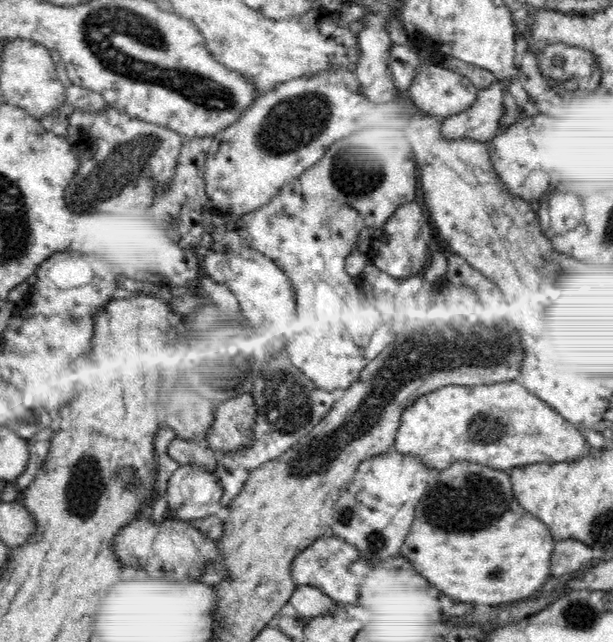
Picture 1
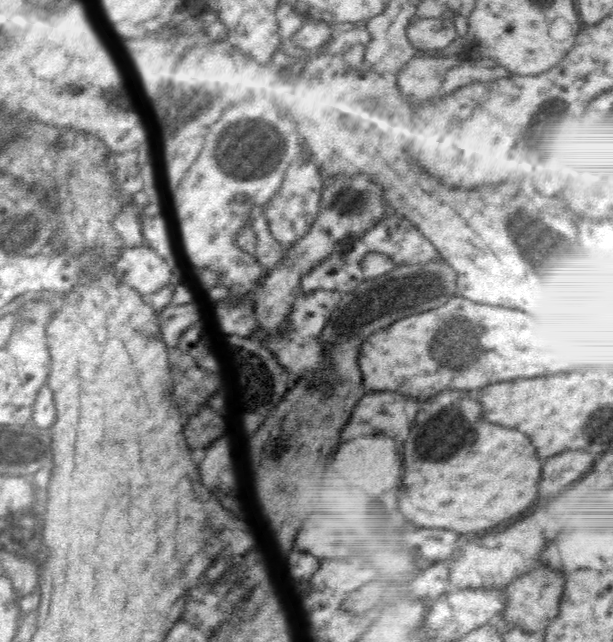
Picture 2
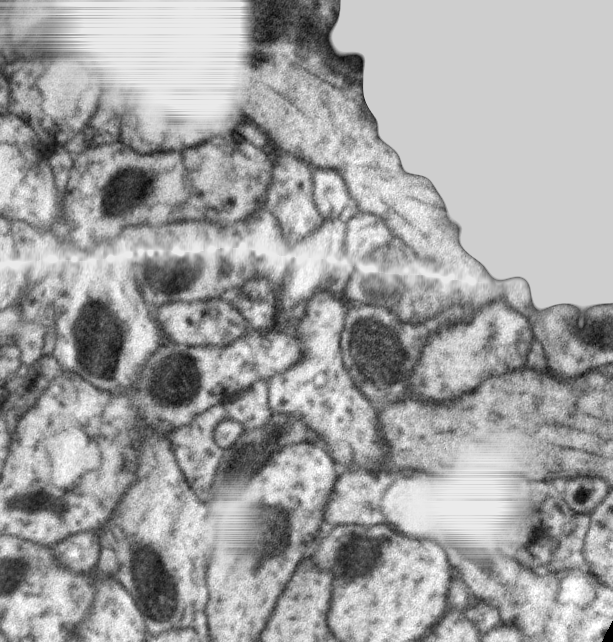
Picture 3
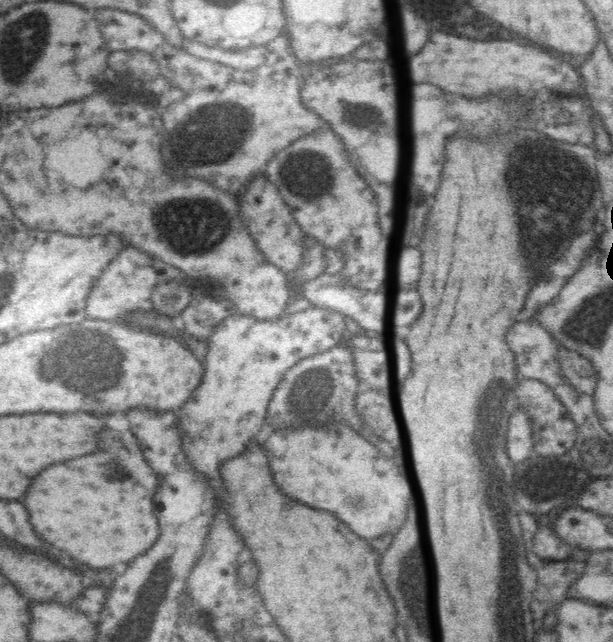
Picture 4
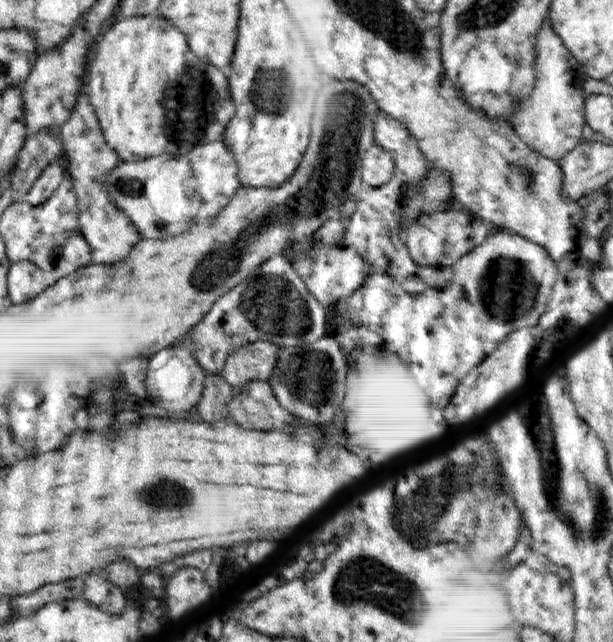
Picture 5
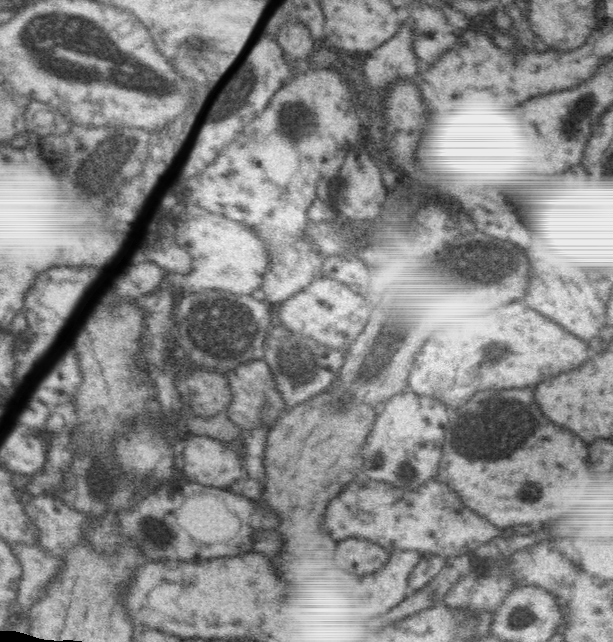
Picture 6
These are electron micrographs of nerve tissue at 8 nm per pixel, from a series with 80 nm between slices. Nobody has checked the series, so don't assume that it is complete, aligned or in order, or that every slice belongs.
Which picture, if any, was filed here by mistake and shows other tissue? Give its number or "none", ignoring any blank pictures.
none

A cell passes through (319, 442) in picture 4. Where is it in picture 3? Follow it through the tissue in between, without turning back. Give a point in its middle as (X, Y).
(457, 358)

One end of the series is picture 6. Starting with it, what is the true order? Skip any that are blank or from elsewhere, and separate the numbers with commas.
6, 1, 5, 2, 3, 4

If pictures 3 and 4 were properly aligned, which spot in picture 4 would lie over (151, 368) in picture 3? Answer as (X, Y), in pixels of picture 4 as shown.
(200, 201)

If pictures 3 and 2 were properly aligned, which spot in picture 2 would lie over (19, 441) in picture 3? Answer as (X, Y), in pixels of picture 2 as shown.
(496, 80)

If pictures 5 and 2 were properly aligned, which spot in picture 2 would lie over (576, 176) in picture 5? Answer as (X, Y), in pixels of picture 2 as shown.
(372, 70)

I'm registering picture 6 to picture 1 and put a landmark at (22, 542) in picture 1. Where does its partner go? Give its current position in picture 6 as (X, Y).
(53, 537)

